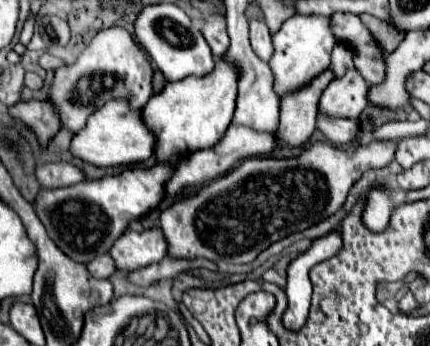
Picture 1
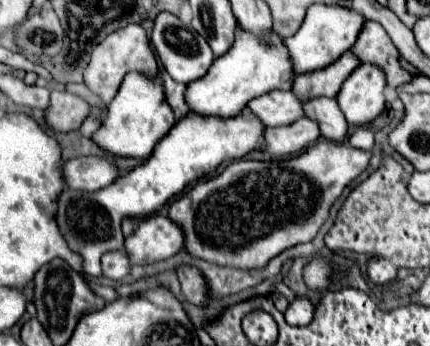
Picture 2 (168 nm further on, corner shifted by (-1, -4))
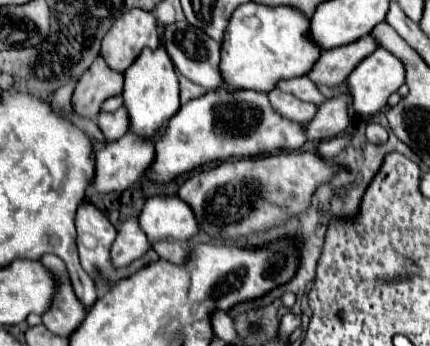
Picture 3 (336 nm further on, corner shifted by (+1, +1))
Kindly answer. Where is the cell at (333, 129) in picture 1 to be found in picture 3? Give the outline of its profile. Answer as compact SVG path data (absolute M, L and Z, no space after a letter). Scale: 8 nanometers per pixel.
M295 77L295 79L283 79L277 83L279 91L287 91L295 97L299 97L301 101L311 101L311 103L323 103L325 97L317 91L317 87L311 83L311 79L307 77Z

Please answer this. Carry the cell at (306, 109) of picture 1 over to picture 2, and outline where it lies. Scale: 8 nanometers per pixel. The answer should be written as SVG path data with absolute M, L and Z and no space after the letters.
M345 52L337 62L329 64L323 70L315 70L315 72L309 72L305 76L295 76L293 94L297 96L297 100L301 104L305 100L313 100L313 98L319 98L319 96L335 98L339 88L341 88L341 84L347 80L347 76L359 64L361 62L351 52Z

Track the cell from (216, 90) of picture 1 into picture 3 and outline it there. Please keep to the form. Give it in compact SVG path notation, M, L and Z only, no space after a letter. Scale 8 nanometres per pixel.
M245 3L231 15L223 37L221 73L227 89L271 91L277 81L307 75L321 47L309 39L309 19L295 7L267 7L261 3Z

